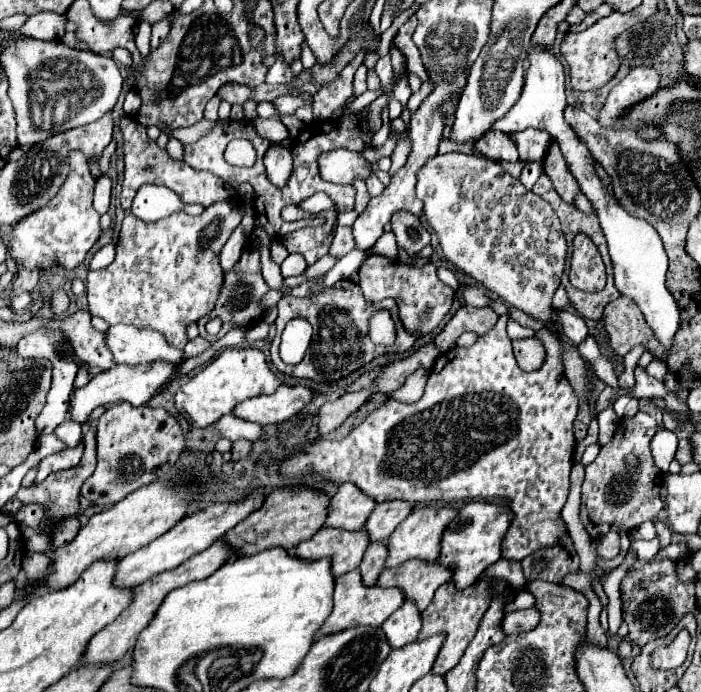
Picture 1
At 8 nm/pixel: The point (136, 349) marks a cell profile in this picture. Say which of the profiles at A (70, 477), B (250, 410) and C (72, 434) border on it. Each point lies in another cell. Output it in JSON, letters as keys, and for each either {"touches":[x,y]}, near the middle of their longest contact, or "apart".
{"A":"apart","B":"apart","C":"apart"}

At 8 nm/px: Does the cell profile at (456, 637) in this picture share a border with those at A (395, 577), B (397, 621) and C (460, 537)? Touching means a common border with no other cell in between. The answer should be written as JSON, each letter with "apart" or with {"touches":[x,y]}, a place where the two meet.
{"A":{"touches":[434,596]},"B":{"touches":[420,625]},"C":{"touches":[461,589]}}

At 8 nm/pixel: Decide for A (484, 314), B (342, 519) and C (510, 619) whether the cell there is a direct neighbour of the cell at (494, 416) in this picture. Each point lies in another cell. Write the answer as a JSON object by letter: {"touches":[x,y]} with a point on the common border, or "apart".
{"A":{"touches":[490,328]},"B":{"touches":[360,490]},"C":"apart"}

